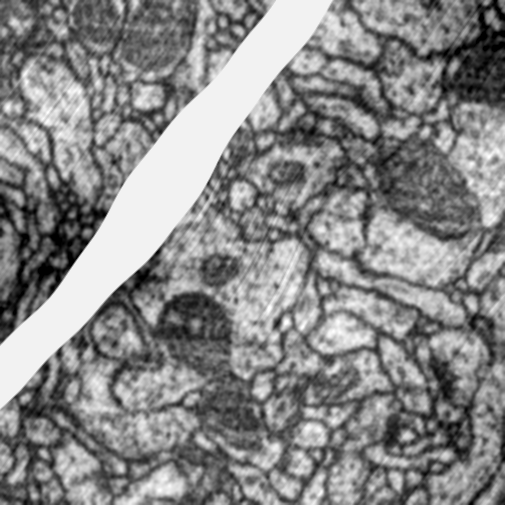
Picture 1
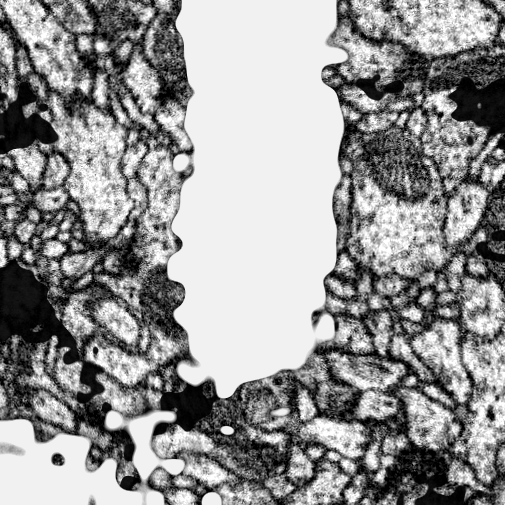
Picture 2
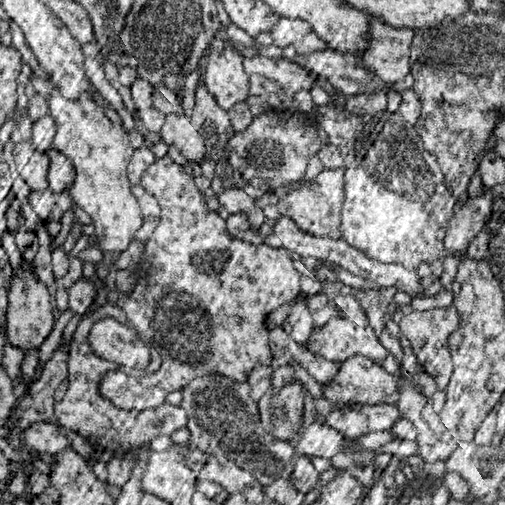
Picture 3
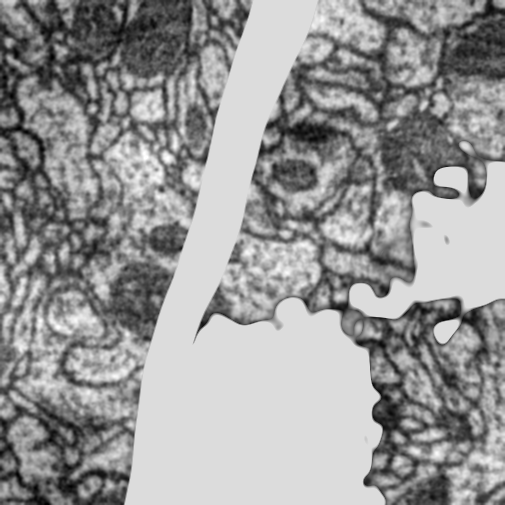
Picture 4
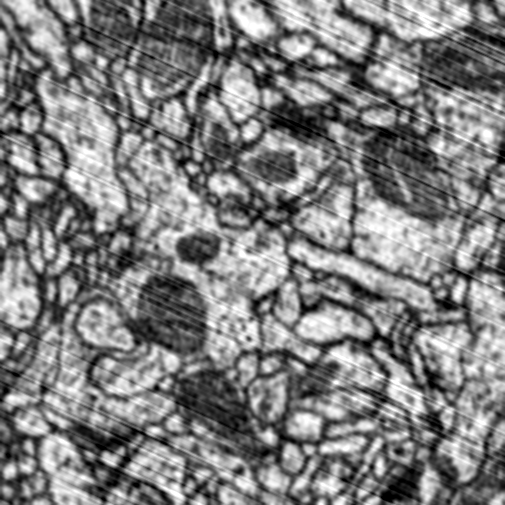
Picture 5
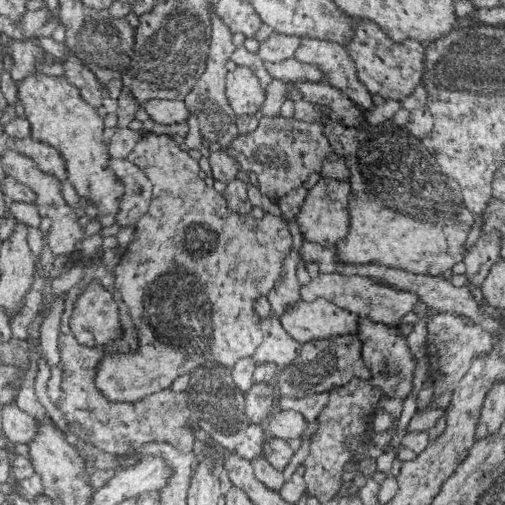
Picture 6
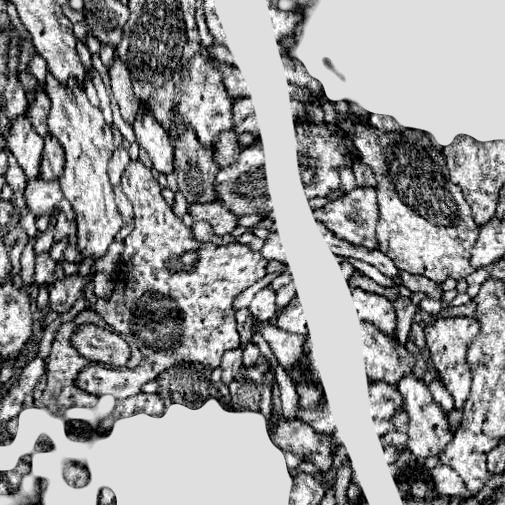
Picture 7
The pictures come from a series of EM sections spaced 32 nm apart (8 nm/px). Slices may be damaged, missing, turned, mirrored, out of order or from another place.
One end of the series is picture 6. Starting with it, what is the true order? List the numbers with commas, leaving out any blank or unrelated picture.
6, 1, 4, 5, 3, 7, 2

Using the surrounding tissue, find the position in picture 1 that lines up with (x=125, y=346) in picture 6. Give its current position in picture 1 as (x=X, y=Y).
(x=143, y=358)

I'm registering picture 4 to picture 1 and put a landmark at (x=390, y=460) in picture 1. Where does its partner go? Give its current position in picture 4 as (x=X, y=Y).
(x=395, y=447)

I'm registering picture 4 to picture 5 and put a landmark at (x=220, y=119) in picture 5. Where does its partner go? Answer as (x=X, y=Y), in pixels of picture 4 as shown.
(x=196, y=107)

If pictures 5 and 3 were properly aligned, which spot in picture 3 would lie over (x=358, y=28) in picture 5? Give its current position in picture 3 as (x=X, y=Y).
(x=347, y=14)

